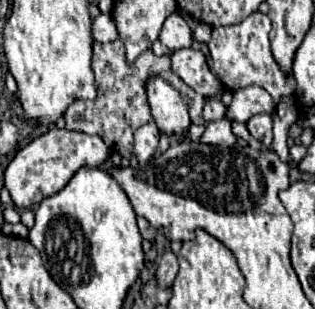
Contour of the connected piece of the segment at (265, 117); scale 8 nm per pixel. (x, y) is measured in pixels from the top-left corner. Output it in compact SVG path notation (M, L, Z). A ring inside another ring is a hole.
M268 113L254 115L254 117L250 117L250 121L246 123L250 135L256 137L258 141L262 141L262 143L272 141L272 125L274 125L274 121L272 121L272 115L268 115Z

